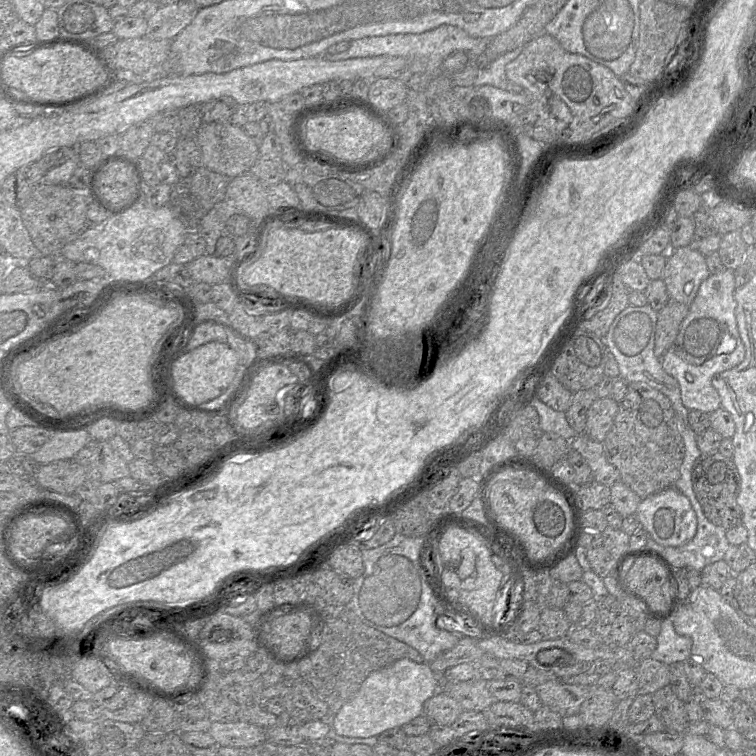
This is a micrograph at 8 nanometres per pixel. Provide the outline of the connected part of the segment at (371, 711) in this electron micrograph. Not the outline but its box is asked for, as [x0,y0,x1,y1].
[330,659,440,738]

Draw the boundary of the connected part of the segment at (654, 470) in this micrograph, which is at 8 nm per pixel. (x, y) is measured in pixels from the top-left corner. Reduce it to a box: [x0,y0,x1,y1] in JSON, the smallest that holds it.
[603,382,684,499]

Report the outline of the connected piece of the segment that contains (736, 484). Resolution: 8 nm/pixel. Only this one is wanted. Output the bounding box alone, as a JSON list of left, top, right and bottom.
[691,452,742,530]

